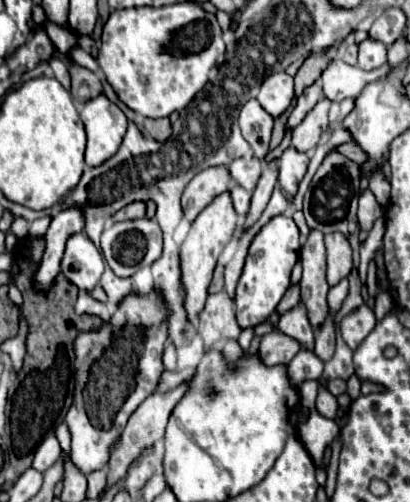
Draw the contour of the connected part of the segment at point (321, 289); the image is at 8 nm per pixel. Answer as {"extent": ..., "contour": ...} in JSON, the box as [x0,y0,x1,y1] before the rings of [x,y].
{"extent":[301,229,327,331],"contour":[[[311,229],[303,247],[301,247],[301,265],[303,265],[303,277],[301,277],[301,303],[307,309],[307,317],[317,331],[327,317],[327,255],[325,255],[325,243],[323,233],[319,229]]]}

